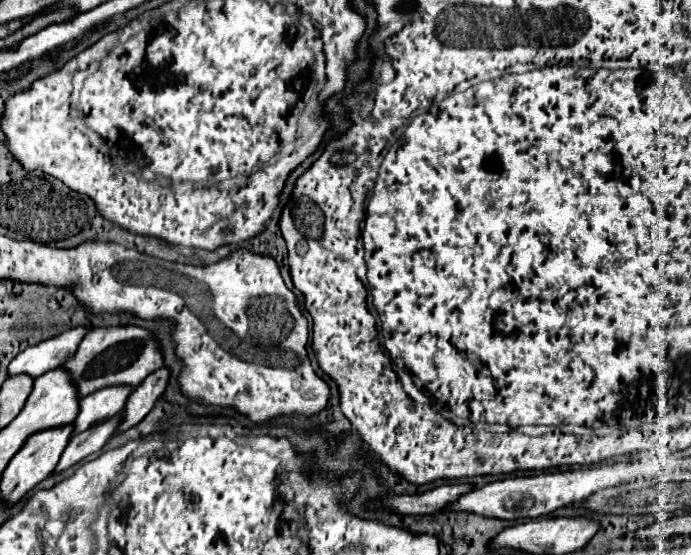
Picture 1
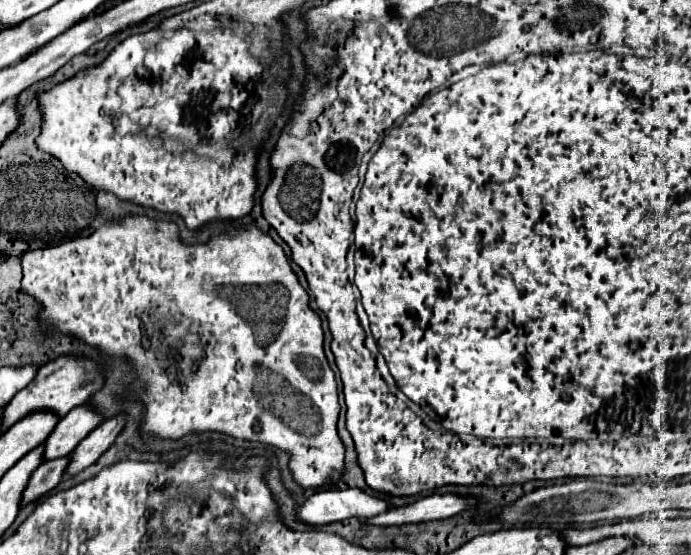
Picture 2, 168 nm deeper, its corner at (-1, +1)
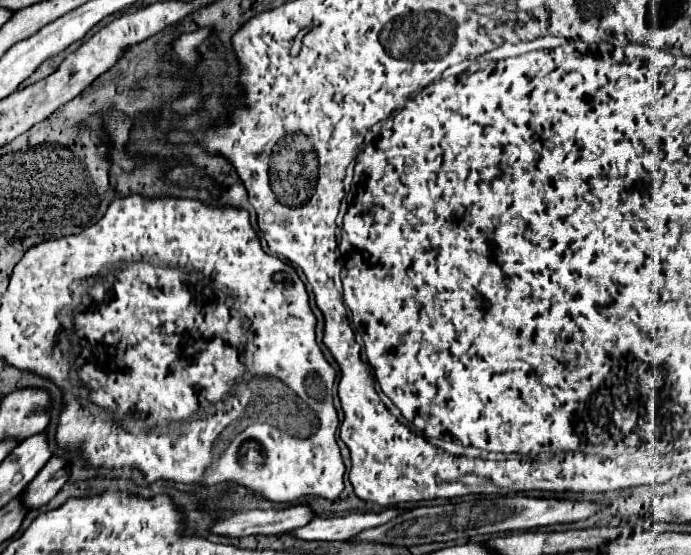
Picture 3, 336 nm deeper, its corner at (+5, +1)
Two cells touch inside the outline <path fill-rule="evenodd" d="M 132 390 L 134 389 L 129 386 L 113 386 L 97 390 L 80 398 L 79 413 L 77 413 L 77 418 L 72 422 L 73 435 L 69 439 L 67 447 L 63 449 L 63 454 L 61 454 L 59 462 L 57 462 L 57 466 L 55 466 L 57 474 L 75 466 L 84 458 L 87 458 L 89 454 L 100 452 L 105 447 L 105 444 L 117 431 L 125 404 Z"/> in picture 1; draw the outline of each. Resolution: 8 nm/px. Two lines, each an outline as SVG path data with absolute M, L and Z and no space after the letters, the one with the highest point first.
M113 386L97 390L79 400L79 413L72 422L73 435L86 432L93 426L98 426L123 413L131 391L129 386Z
M118 413L110 420L102 422L98 426L89 428L86 432L80 432L77 435L72 435L69 439L67 447L63 449L63 454L55 466L55 472L59 474L67 468L75 466L89 454L100 452L105 447L105 444L114 436L117 431L118 424L121 421L122 413Z

